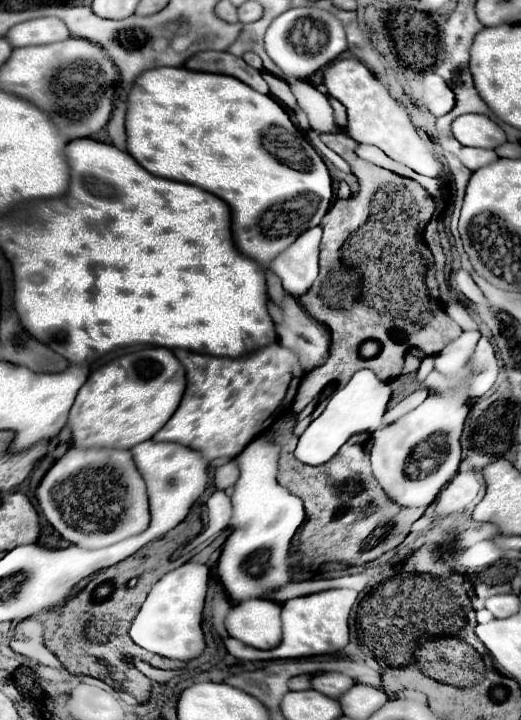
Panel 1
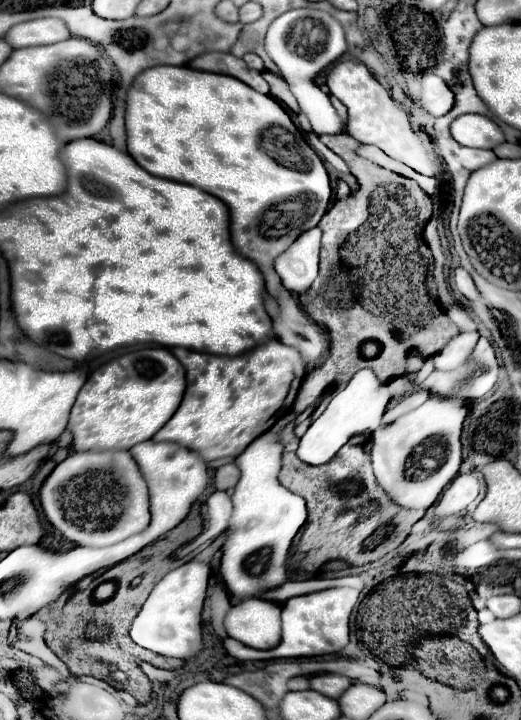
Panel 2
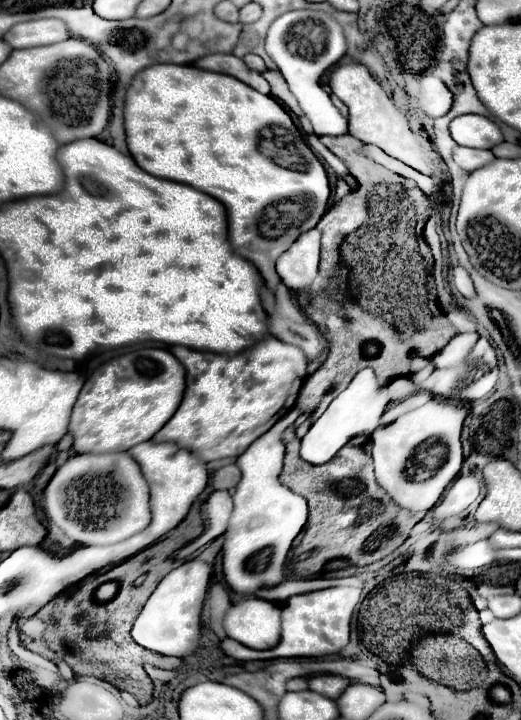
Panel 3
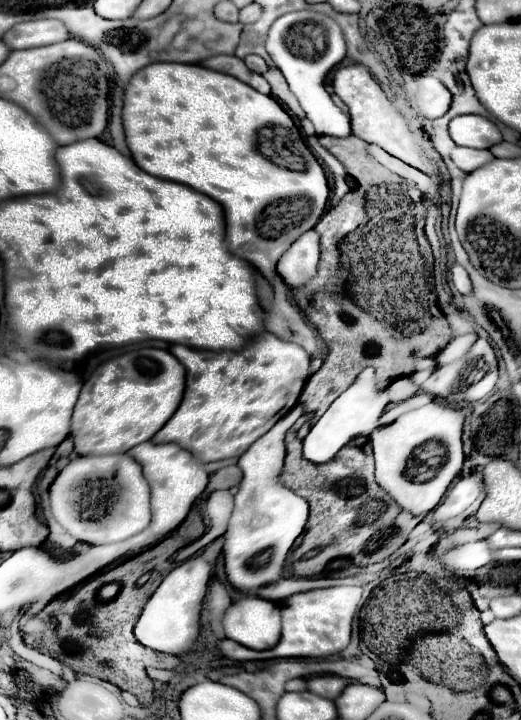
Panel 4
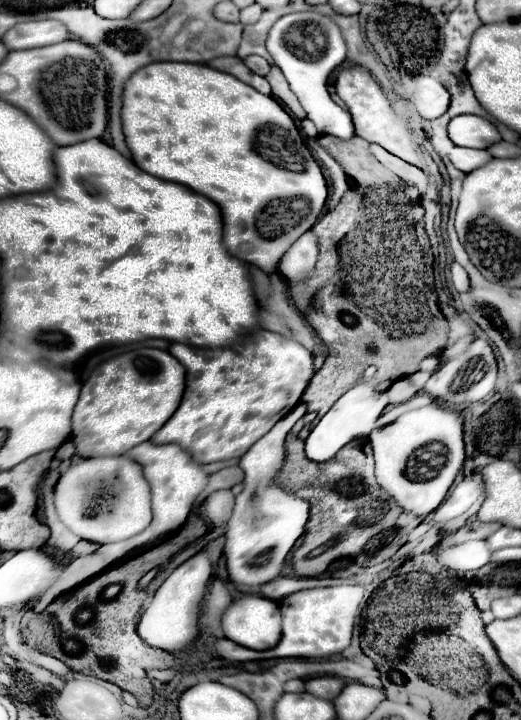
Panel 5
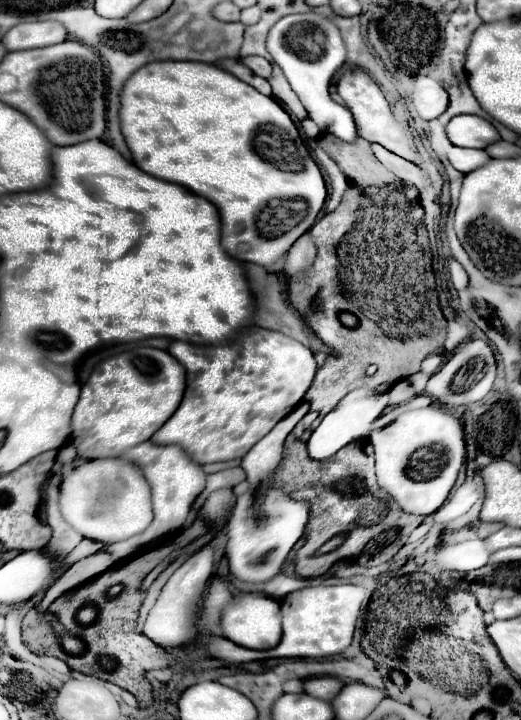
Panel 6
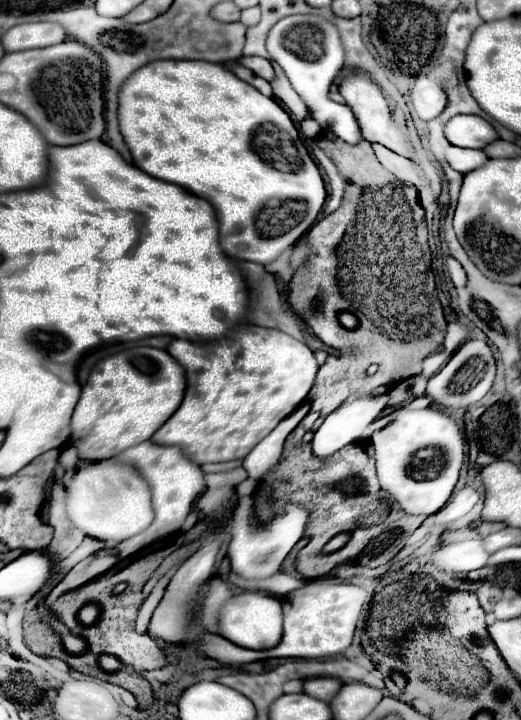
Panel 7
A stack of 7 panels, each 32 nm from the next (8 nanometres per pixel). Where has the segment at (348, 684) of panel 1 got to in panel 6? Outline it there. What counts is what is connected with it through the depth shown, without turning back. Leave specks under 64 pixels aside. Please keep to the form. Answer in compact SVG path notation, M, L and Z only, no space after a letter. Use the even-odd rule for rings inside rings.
M320 676L320 678L304 680L304 692L326 702L330 702L340 692L340 688L344 688L344 680L334 678L334 676Z

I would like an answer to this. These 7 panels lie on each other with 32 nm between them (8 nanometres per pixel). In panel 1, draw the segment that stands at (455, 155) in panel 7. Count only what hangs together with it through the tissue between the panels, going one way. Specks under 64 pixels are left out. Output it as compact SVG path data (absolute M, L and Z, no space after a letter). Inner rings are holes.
M462 148L462 152L460 152L462 164L468 166L472 172L486 164L492 164L496 158L498 158L498 154L494 150L484 150L484 148Z

